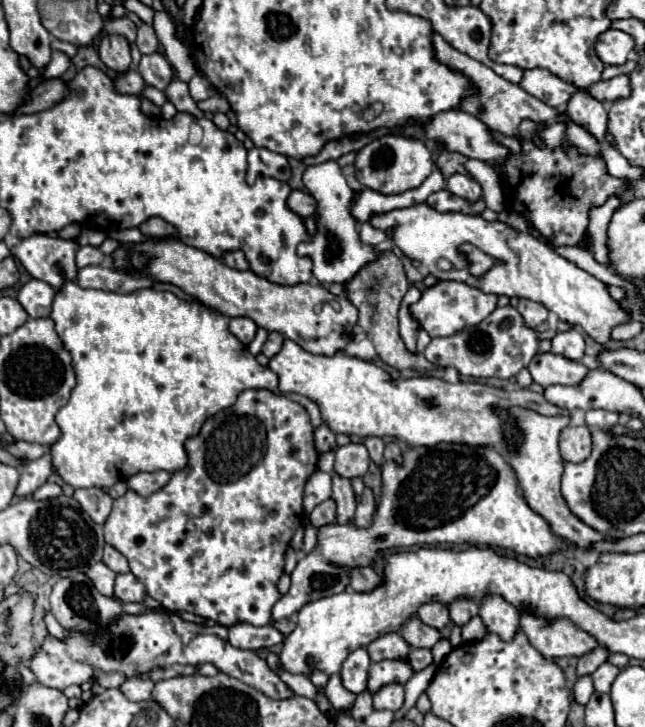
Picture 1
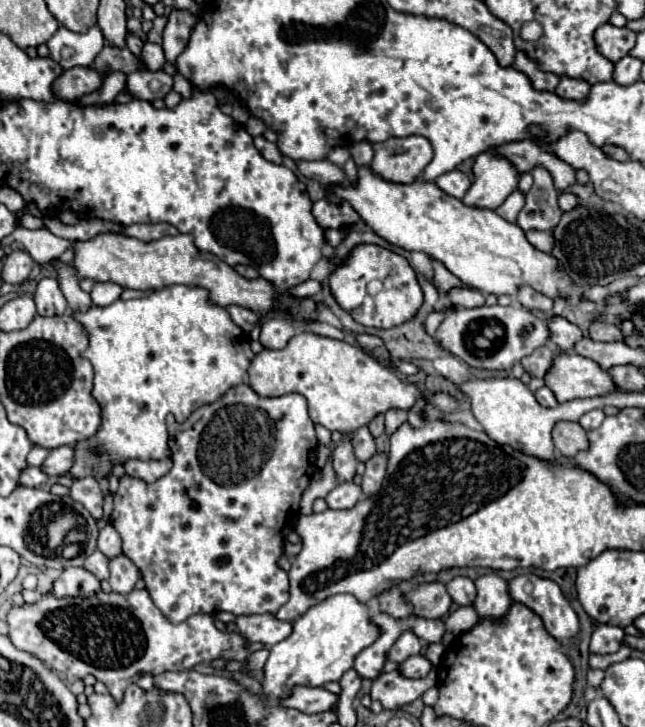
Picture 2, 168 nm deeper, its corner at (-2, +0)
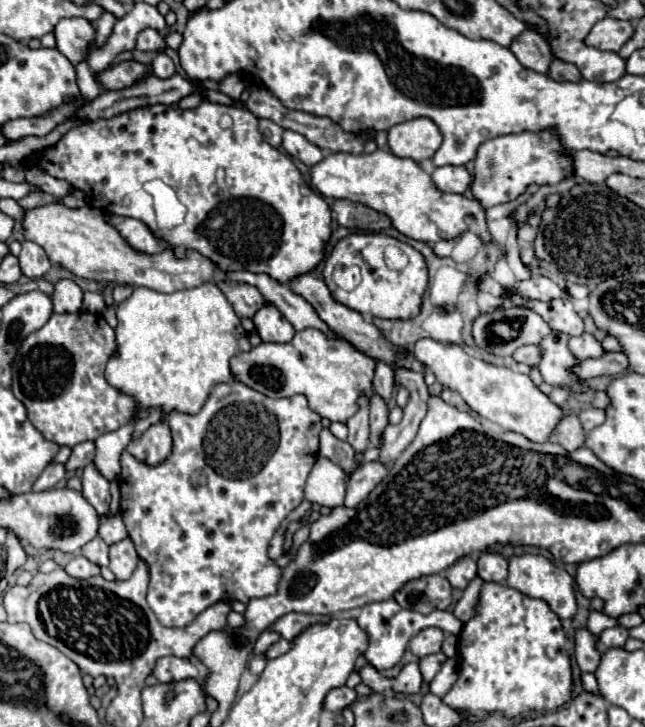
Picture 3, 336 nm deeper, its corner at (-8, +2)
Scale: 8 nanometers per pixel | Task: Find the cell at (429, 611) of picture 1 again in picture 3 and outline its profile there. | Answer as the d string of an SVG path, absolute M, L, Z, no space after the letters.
M432 574L424 576L424 580L410 580L394 598L402 608L430 614L438 608L446 610L452 604L452 586L444 576Z

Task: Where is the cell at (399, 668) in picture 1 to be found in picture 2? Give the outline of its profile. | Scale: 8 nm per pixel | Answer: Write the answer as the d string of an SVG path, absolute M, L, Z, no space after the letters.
M418 654L418 656L412 656L412 658L404 660L398 668L400 668L400 672L402 672L404 676L408 676L408 678L424 678L424 676L430 672L432 664L430 664L428 658L424 658L424 656Z

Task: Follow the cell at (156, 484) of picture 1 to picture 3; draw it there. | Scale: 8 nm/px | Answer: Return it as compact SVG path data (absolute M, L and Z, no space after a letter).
M158 422L150 426L140 440L134 440L126 448L138 462L148 464L148 466L158 466L162 464L172 450L172 438L170 438L170 428L164 422Z

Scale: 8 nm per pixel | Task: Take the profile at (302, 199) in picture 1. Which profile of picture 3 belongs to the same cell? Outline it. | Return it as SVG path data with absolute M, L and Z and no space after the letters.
M334 200L330 208L336 216L338 226L344 226L348 230L380 232L384 228L390 228L390 220L384 214L380 214L364 204L356 204L350 200Z

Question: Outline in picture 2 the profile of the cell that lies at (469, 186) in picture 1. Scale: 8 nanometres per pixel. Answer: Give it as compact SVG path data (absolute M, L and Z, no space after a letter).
M452 170L452 172L446 172L442 176L438 176L434 180L438 184L438 188L454 198L462 198L466 194L466 190L470 188L470 178L460 172L460 170Z

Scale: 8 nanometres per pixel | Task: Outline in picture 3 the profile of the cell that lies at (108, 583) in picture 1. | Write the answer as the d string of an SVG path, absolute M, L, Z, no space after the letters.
M96 538L82 548L82 556L98 566L108 566L108 544L104 544L102 538Z

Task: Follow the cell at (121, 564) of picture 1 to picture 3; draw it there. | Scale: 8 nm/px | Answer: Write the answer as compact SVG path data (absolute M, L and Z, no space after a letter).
M112 516L112 518L102 518L104 522L100 524L100 530L98 530L98 536L106 542L106 544L116 544L120 540L124 540L128 534L126 534L126 528L124 528L124 522L120 516Z

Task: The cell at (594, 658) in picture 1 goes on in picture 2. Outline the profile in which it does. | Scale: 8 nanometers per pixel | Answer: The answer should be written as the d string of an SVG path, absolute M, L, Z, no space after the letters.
M600 624L594 634L592 634L592 642L590 642L590 652L594 654L610 654L616 652L622 646L622 638L624 638L624 630L618 626L610 626L610 624Z

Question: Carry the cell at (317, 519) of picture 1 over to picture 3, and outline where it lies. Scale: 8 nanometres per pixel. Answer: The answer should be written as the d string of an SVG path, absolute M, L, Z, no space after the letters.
M370 462L370 464L362 464L348 480L346 486L346 500L344 506L346 508L354 508L356 504L360 504L374 488L376 484L386 476L386 468L380 462Z

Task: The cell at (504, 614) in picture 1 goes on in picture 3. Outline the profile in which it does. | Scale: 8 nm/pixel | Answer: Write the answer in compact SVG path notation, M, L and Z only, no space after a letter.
M482 552L478 556L478 576L484 582L504 582L508 578L508 562L500 556L500 554L492 554L492 552Z

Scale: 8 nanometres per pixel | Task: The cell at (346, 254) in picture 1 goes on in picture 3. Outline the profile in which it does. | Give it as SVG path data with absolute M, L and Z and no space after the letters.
M284 130L284 138L282 138L282 148L296 160L304 162L308 168L316 166L324 154L320 148L316 148L312 142L308 142L304 136L300 136L298 132L292 130Z

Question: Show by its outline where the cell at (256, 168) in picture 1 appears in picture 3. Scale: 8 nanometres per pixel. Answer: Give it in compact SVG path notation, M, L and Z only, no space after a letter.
M260 120L260 132L266 138L266 142L274 148L280 148L282 144L282 128L278 124L274 124L272 120Z

